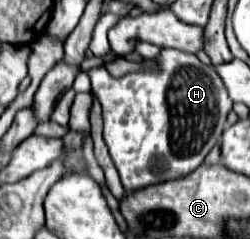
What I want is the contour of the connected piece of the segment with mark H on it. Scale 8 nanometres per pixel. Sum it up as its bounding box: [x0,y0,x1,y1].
[87,49,233,191]

